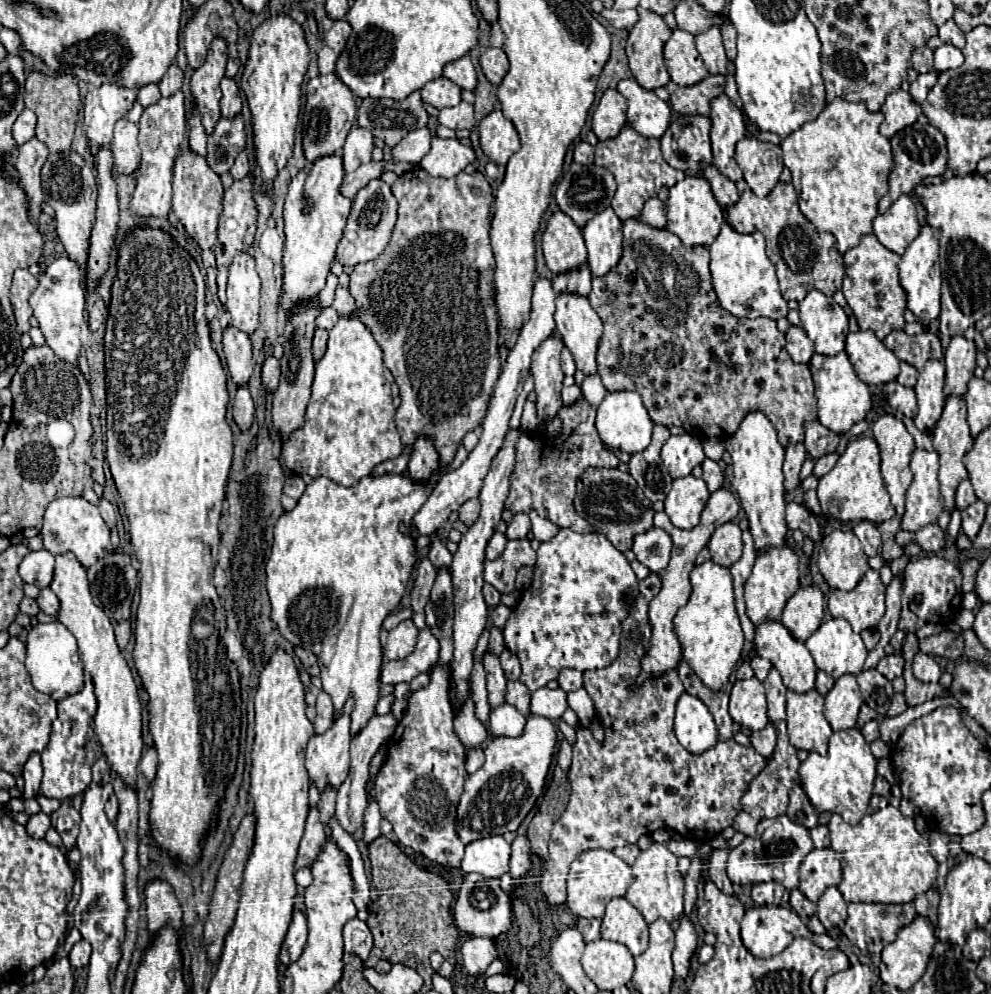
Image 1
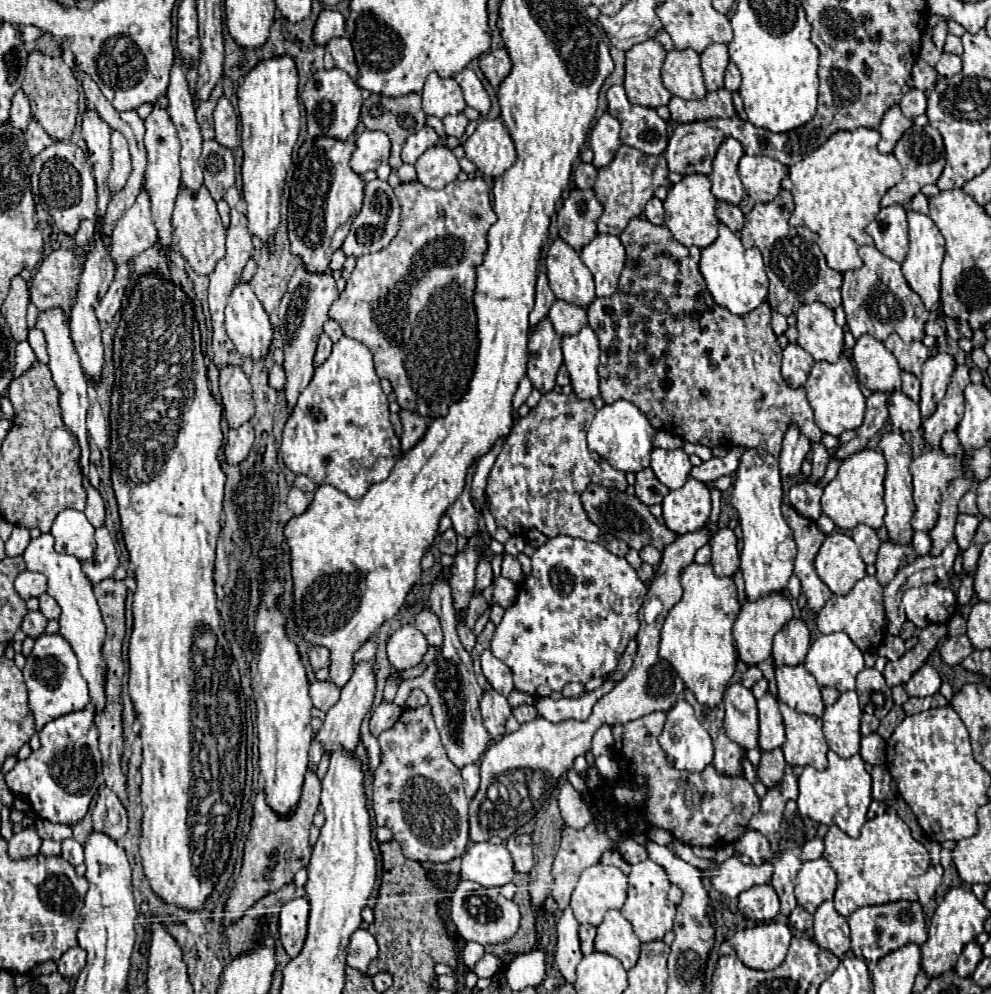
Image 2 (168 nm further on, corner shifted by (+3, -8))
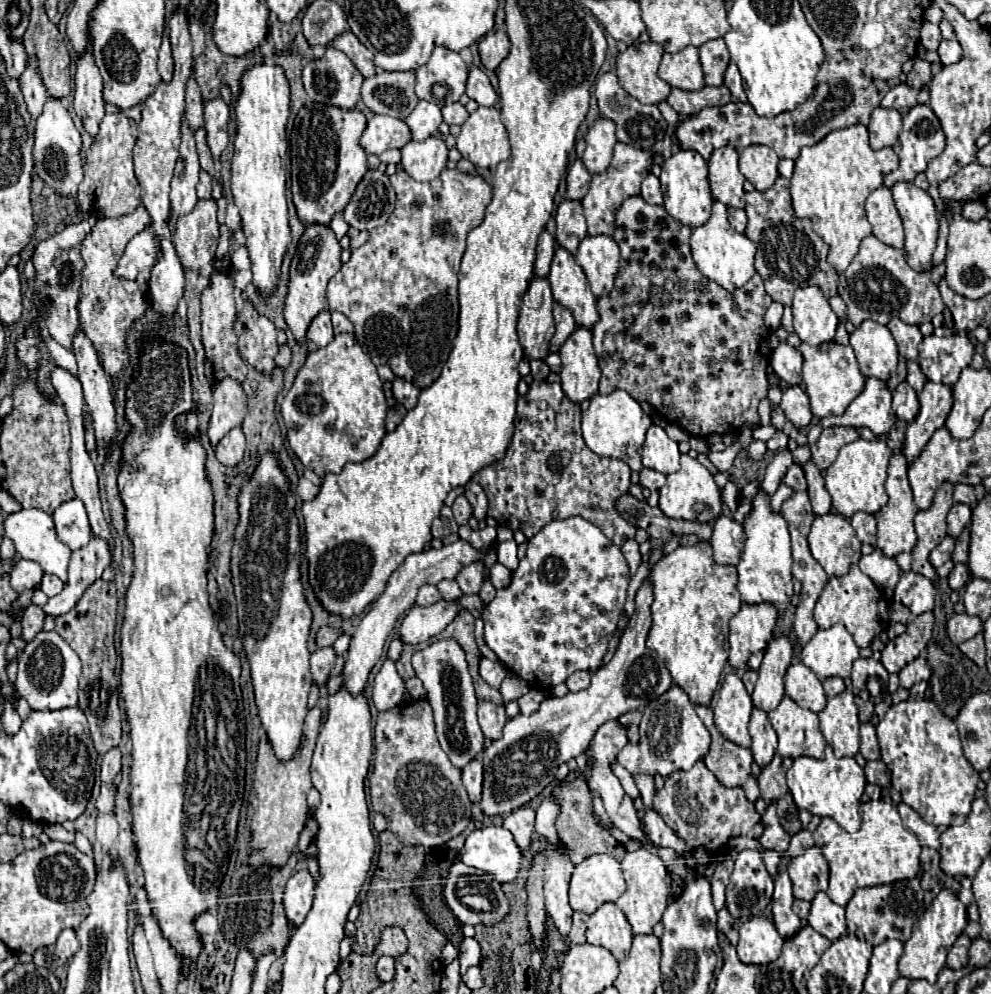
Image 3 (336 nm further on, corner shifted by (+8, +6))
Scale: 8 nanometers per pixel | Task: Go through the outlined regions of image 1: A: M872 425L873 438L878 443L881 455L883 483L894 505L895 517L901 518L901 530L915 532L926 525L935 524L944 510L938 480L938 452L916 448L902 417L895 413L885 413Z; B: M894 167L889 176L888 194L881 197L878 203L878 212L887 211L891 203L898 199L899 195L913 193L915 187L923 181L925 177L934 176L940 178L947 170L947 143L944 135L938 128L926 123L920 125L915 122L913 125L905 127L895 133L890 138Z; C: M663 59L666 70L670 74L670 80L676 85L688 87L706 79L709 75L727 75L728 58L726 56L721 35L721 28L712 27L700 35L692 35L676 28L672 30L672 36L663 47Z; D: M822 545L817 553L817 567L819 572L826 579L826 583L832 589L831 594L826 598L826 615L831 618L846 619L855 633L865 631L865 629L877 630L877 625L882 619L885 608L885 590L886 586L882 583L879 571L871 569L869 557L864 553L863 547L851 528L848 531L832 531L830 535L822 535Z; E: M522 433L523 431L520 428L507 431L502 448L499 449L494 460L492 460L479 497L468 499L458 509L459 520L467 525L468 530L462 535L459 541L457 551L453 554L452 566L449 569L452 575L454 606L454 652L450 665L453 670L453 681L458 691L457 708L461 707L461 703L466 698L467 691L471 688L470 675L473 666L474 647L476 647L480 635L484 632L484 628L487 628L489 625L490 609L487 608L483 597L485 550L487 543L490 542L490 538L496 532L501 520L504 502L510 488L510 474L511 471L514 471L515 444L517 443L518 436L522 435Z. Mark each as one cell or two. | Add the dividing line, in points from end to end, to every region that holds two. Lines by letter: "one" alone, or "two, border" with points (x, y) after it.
A: two, border (916, 448), (912, 452), (908, 463), (912, 480), (905, 493), (904, 512), (901, 518)
B: one
C: two, border (695, 36), (694, 41), (697, 52), (711, 74)
D: two, border (870, 568), (849, 590), (840, 588), (832, 590)
E: two, border (477, 497), (480, 504), (478, 516), (468, 528)

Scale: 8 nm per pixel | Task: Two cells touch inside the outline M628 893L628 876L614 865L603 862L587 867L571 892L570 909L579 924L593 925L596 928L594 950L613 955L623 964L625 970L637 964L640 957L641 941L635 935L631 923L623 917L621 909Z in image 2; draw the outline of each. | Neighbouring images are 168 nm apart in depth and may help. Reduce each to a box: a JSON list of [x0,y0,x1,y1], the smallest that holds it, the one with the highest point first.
[[570,862,628,928],[594,909,641,970]]

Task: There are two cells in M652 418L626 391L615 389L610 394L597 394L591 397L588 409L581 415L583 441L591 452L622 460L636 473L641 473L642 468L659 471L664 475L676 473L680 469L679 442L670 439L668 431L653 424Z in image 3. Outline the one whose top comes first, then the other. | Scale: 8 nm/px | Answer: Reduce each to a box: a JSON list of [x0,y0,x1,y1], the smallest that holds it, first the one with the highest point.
[[581,389,653,473],[641,424,680,475]]

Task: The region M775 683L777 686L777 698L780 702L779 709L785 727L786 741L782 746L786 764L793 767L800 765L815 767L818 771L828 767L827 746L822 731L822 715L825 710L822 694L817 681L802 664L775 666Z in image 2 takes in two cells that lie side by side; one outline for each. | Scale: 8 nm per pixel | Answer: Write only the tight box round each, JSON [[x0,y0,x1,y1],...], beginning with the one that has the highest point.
[[775,664,825,717],[779,702,830,770]]

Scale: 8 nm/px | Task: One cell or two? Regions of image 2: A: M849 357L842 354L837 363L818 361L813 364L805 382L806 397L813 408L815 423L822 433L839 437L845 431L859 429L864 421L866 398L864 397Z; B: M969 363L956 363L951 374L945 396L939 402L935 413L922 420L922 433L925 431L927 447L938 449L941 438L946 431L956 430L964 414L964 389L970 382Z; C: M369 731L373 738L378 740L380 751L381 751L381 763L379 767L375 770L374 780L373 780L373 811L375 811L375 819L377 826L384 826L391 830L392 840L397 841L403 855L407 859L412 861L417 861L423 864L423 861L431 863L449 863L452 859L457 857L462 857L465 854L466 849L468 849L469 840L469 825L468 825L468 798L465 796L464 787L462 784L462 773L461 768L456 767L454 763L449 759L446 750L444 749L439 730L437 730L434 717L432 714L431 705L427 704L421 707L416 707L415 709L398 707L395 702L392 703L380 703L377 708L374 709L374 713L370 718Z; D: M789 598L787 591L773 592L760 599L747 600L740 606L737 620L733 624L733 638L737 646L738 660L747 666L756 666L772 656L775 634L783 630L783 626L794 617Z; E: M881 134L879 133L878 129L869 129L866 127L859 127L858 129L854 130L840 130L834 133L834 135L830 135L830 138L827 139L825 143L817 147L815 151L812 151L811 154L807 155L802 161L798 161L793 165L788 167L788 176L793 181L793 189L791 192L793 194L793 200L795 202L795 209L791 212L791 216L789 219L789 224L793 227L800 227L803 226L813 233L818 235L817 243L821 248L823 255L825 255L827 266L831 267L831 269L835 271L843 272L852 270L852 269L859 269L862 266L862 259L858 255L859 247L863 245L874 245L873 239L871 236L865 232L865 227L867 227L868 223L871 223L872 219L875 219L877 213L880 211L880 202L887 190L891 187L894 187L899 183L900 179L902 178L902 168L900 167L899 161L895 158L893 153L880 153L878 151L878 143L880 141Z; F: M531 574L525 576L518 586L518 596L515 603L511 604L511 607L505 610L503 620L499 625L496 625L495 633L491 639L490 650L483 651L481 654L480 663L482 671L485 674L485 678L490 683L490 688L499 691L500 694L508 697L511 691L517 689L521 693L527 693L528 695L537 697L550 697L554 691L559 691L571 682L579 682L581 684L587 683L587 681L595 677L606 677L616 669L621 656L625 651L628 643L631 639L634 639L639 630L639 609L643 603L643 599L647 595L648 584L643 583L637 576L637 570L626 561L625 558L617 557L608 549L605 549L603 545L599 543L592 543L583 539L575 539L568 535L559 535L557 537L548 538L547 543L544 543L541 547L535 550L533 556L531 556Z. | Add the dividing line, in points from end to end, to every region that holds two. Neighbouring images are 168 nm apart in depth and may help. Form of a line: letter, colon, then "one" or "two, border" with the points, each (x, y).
A: one
B: one
C: two, border (403, 710), (398, 719), (376, 738)
D: one
E: one
F: two, border (490, 649), (491, 653), (510, 670), (514, 687)

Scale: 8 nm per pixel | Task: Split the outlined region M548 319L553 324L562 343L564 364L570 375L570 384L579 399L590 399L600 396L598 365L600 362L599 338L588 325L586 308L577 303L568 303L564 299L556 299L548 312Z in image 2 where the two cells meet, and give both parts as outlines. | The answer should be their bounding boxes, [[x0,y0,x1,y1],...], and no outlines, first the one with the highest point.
[[548,299,588,338],[561,324,600,400]]

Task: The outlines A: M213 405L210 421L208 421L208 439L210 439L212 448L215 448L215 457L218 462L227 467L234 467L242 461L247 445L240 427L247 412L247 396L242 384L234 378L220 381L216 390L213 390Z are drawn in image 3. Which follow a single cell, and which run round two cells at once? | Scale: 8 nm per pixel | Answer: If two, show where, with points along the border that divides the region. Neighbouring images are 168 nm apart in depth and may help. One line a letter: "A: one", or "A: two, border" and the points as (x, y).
A: two, border (239, 426), (232, 428), (214, 447)

